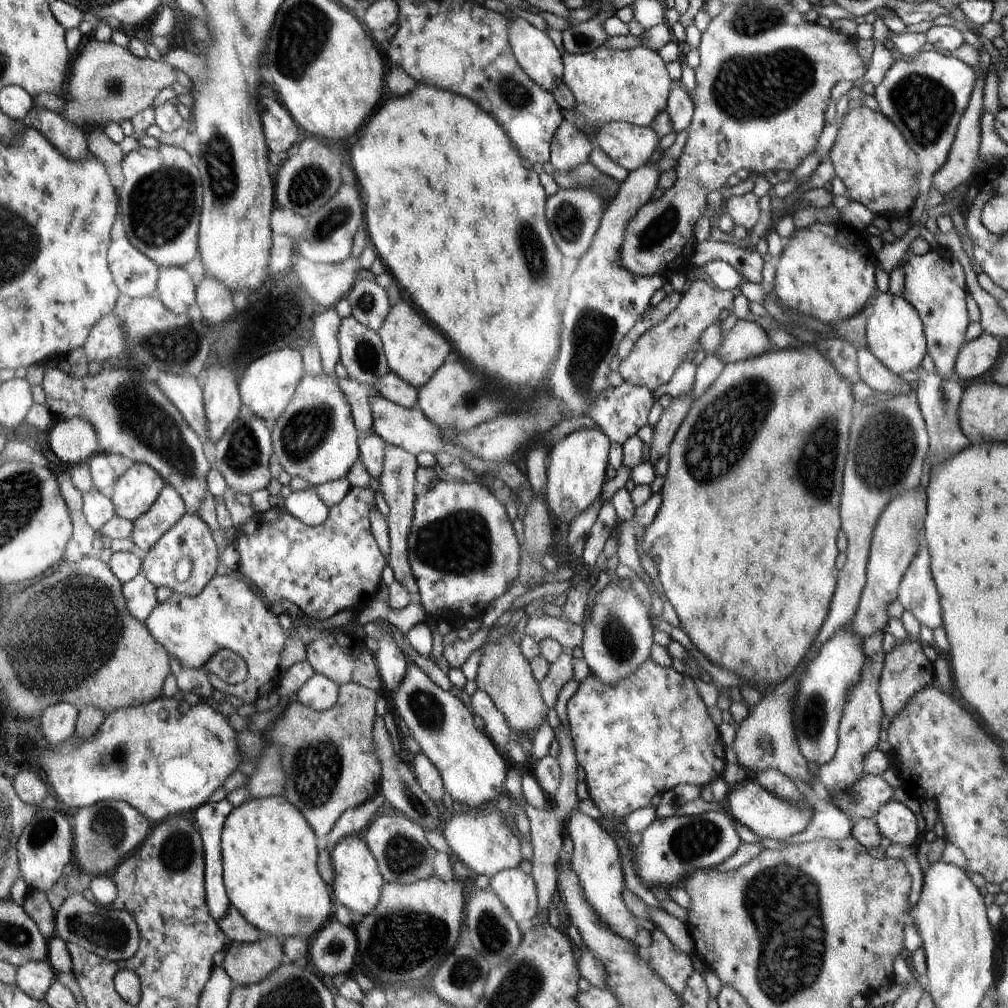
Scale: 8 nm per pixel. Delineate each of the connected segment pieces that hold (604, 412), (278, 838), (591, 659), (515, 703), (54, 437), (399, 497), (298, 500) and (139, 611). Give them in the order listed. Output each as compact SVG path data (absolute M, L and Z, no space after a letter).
M624 381L621 386L604 389L593 403L589 404L585 416L589 416L600 426L601 431L610 439L611 444L623 445L636 435L639 428L648 423L648 414L654 404L653 393L648 387L633 385Z
M254 797L234 808L221 834L223 883L230 905L270 936L312 939L333 917L336 904L317 869L316 837L286 797Z
M610 581L596 597L590 610L590 617L585 620L584 638L581 644L584 662L603 683L614 684L631 675L649 659L652 634L655 621L652 610L630 588L622 588Z
M508 633L500 642L486 645L481 654L480 665L475 678L477 688L486 692L492 699L494 706L502 713L512 732L512 736L534 734L538 729L542 729L542 724L547 716L547 706L543 701L539 691L539 683L532 675L530 660L526 659L520 651L520 642L512 640L512 633Z
M84 419L54 421L47 433L50 448L62 462L81 464L101 451L96 429Z
M385 444L383 453L383 469L379 478L379 484L380 490L383 491L384 498L390 508L390 512L385 517L389 530L390 545L390 554L387 558L387 565L392 568L395 580L409 590L412 600L418 601L419 588L411 571L408 558L409 554L407 551L408 531L415 511L415 472L417 471L418 464L416 462L416 457L412 453L397 447L396 445Z
M315 487L311 490L291 492L285 498L283 507L294 518L311 527L322 524L329 513L329 508L318 498Z
M142 572L122 584L123 597L129 613L143 623L158 604L156 589Z

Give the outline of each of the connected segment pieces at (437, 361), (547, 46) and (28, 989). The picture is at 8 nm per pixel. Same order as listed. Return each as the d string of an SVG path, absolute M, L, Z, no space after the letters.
M404 300L390 310L377 333L383 342L389 370L417 389L427 384L452 351L447 337Z
M522 17L517 20L509 20L508 40L514 53L515 59L540 88L552 93L563 82L563 60L554 42L548 37L547 31L541 31L528 23Z
M30 961L16 969L18 988L37 1001L45 998L46 991L57 979L55 970L46 961Z

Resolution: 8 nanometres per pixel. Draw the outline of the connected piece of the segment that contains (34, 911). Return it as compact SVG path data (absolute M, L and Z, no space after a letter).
M28 890L25 901L21 905L24 912L36 923L40 934L49 940L56 936L55 912L50 907L47 895L38 891Z

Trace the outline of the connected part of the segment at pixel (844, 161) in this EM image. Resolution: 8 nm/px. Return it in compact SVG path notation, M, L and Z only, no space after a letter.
M857 106L840 119L841 127L829 157L835 176L846 187L850 201L863 204L875 215L892 220L909 216L918 197L918 179L922 166L908 146L901 130L884 113Z

